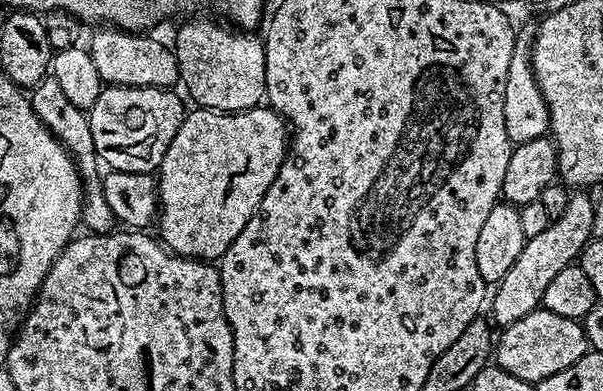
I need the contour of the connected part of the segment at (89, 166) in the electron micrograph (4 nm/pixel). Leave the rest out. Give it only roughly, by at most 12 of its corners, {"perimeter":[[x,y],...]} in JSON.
{"perimeter":[[50,74],[30,89],[33,114],[63,143],[83,181],[82,227],[112,231],[87,112]]}

